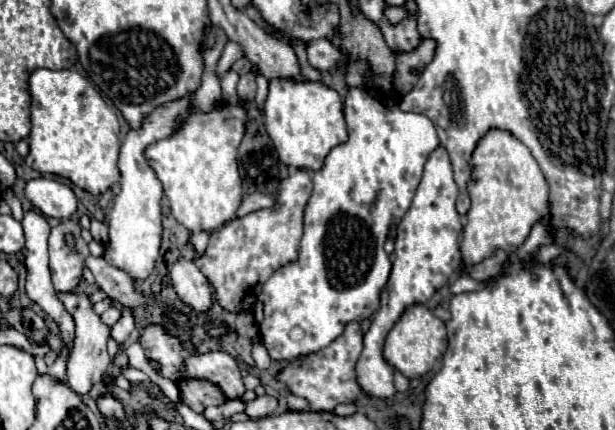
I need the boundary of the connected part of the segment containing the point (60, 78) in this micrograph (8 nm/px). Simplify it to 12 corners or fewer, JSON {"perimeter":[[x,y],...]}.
{"perimeter":[[71,70],[29,76],[27,166],[119,182],[119,120]]}

